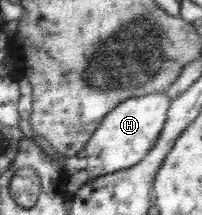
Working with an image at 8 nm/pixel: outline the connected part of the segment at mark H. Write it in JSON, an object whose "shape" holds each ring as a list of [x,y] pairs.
{"shape":[[[162,92],[127,99],[117,104],[101,121],[85,148],[67,160],[67,169],[63,172],[67,199],[75,197],[75,192],[93,178],[138,165],[155,146],[163,130],[170,103],[171,100]]]}

